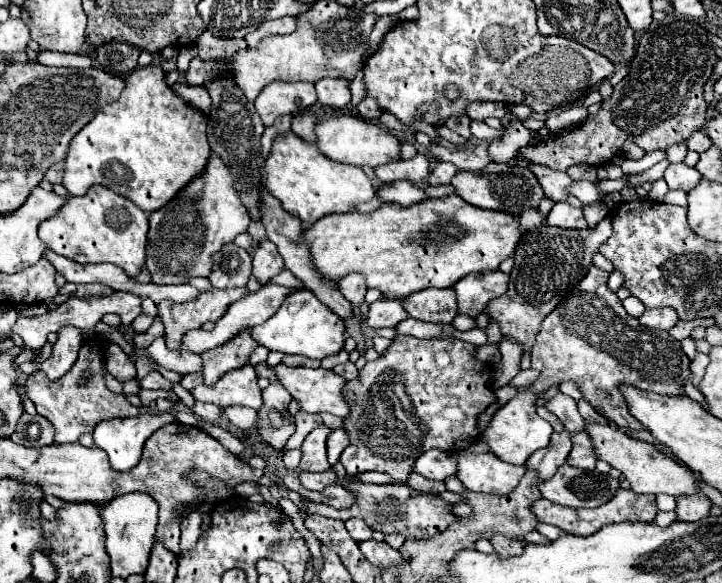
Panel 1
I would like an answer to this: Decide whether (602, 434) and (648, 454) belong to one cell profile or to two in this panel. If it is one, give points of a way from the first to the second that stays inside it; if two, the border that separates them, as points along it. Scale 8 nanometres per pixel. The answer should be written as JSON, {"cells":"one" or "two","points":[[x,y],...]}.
{"cells":"one","points":[[625,442]]}

